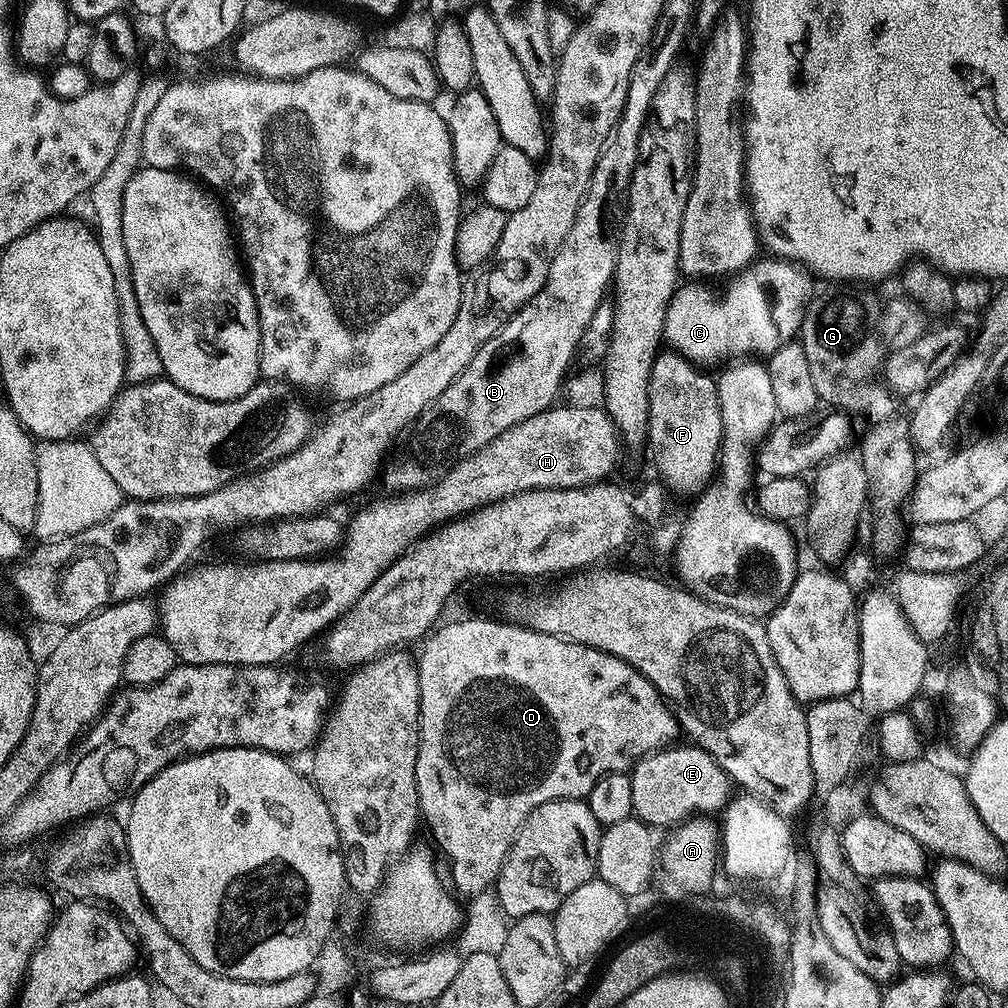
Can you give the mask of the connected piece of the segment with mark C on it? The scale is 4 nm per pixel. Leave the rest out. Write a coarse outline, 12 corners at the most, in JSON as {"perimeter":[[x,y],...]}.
{"perimeter":[[772,258],[717,296],[681,283],[663,339],[696,365],[767,358],[801,331],[799,267]]}

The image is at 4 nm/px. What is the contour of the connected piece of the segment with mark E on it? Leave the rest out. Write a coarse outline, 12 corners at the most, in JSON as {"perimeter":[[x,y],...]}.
{"perimeter":[[695,746],[631,771],[633,815],[649,827],[721,811],[730,782]]}

